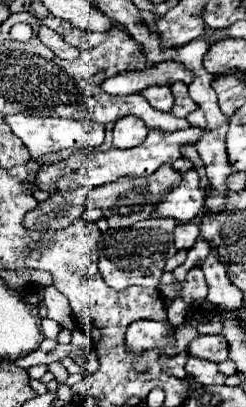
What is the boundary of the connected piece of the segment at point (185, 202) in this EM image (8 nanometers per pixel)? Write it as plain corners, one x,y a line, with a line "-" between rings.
195,169
185,172
182,184
158,204
160,218
176,218
178,222
190,222
194,216
202,212
204,206
204,190
200,188
199,175

